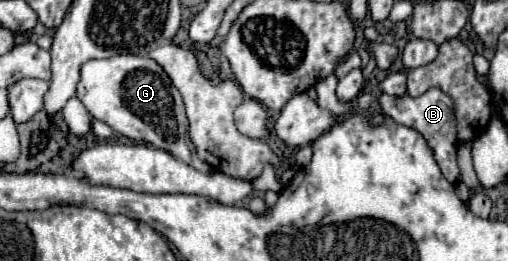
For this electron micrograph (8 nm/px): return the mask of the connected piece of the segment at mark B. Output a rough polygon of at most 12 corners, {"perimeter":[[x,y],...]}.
{"perimeter":[[432,87],[420,97],[380,93],[380,109],[416,129],[442,175],[460,181],[454,101]]}

